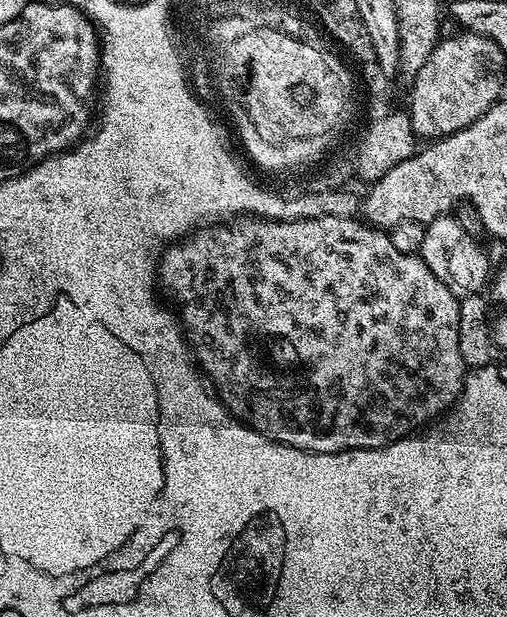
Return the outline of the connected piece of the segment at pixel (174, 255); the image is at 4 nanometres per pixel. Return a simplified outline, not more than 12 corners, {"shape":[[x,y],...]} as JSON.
{"shape":[[242,217],[157,286],[316,455],[462,394],[459,296],[361,218]]}

